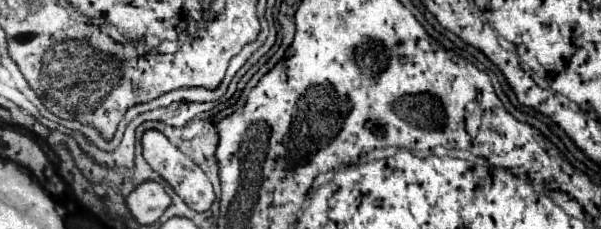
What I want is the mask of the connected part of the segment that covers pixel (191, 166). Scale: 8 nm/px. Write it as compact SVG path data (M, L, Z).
M156 129L144 131L144 135L142 135L142 155L144 155L146 163L154 171L158 171L174 187L174 191L188 203L188 207L192 207L194 211L208 211L212 207L212 203L216 199L212 183L208 181L204 171L188 155L184 155L178 147L174 147L168 141L168 137L164 133L160 133Z

